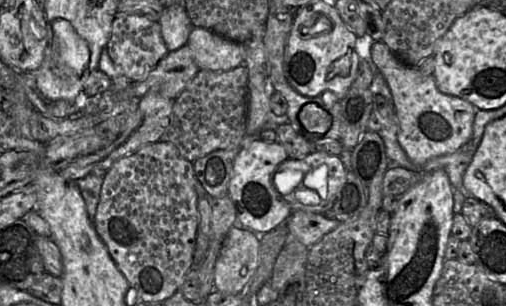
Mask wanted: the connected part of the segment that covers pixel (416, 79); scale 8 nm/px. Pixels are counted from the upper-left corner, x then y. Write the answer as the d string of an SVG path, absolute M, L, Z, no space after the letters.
M383 40L372 44L371 58L390 87L397 115L398 142L414 165L454 153L472 138L477 109L471 103L442 93L433 75L423 75L415 67L403 63Z

